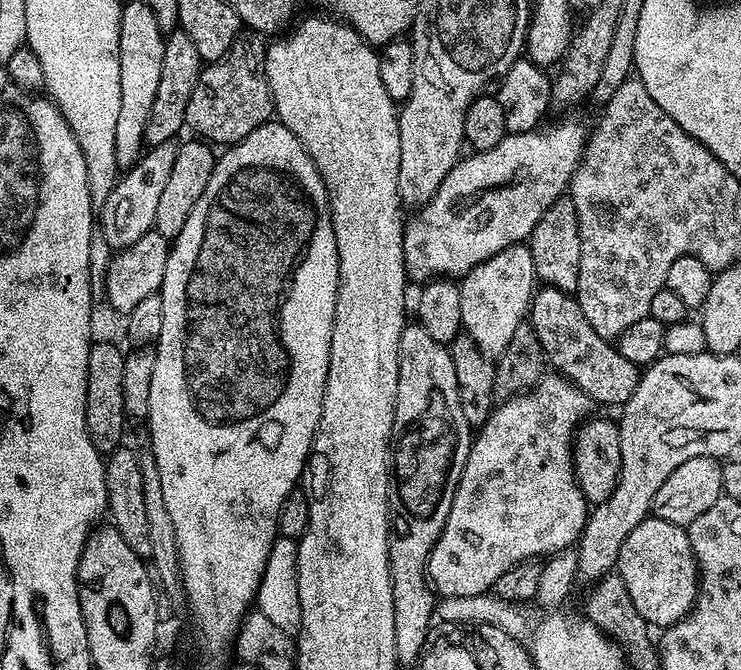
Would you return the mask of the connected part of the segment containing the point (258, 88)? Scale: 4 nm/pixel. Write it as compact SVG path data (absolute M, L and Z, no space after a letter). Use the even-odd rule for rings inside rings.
M248 30L236 37L232 49L224 57L201 71L184 119L185 125L189 129L192 127L197 137L216 146L231 146L273 119L272 92L264 73L265 51L265 37Z

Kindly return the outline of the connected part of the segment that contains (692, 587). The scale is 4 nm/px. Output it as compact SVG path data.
M648 515L642 522L638 522L638 526L634 526L634 530L630 530L630 534L626 534L626 542L622 542L615 571L626 584L635 609L648 625L656 627L657 624L657 629L663 630L678 622L696 605L698 569L685 525L676 525L656 515Z

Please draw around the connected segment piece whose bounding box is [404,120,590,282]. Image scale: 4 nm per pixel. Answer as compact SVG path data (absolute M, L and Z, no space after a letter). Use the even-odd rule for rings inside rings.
M560 120L550 124L534 132L511 133L504 136L494 150L472 152L456 161L439 190L417 211L420 213L413 220L411 217L405 223L404 267L413 281L463 278L471 268L486 262L486 258L527 241L542 214L569 191L590 135L589 125L580 120Z

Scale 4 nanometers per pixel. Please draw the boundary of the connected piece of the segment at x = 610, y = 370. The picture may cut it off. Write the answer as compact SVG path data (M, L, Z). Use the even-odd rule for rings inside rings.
M547 286L537 287L530 305L530 323L547 363L552 364L557 373L565 376L571 384L577 384L589 401L600 404L616 404L623 406L636 389L638 379L637 365L630 362L620 352L615 343L603 340L586 322L586 314L582 314L582 306L578 306L575 295Z

